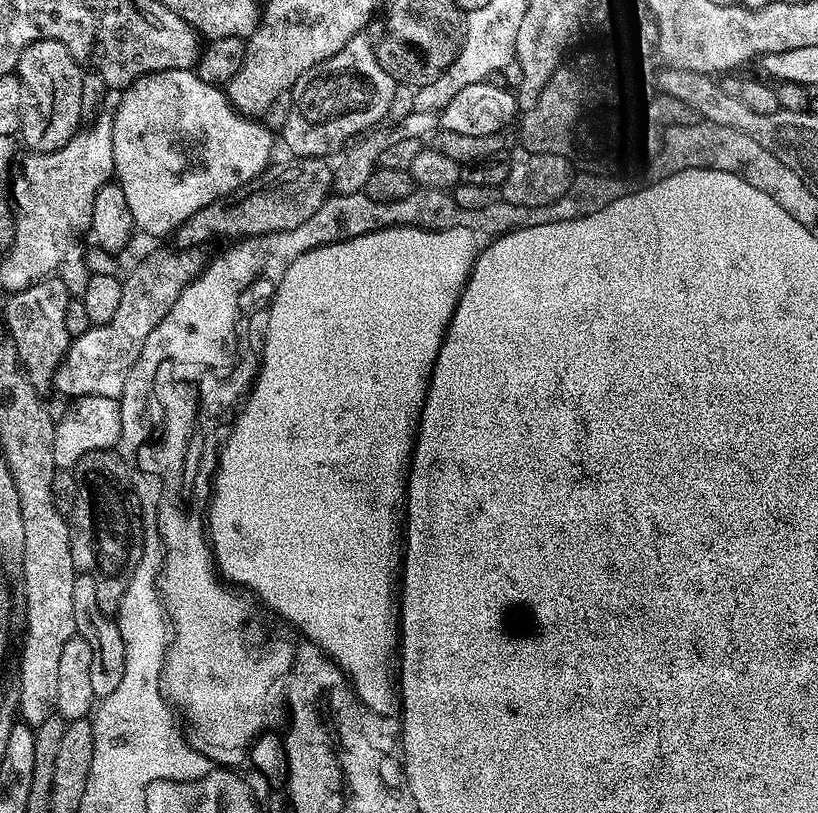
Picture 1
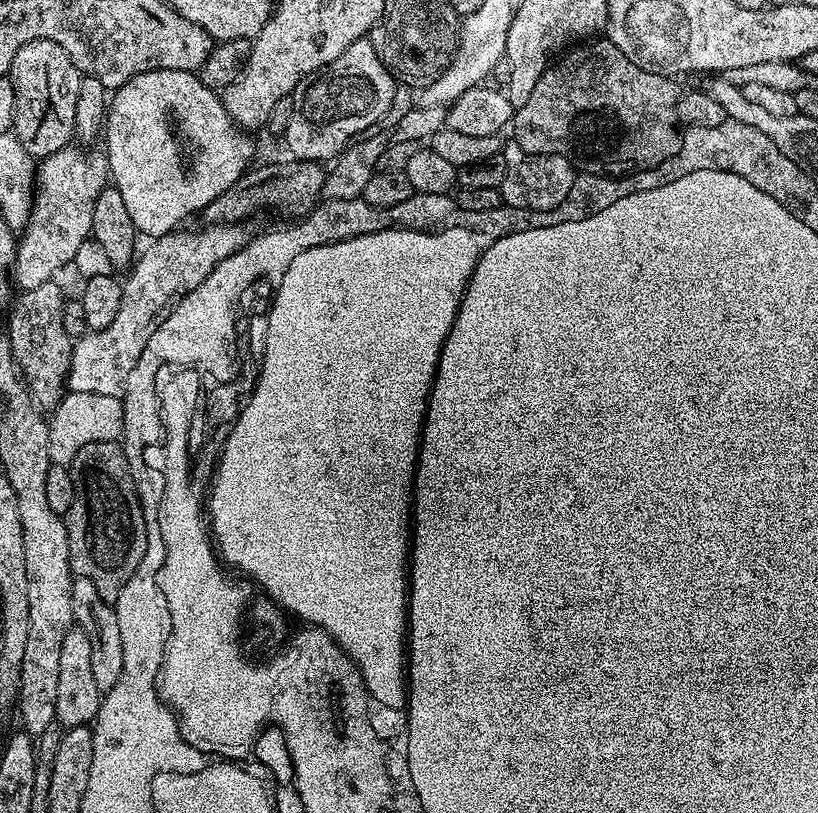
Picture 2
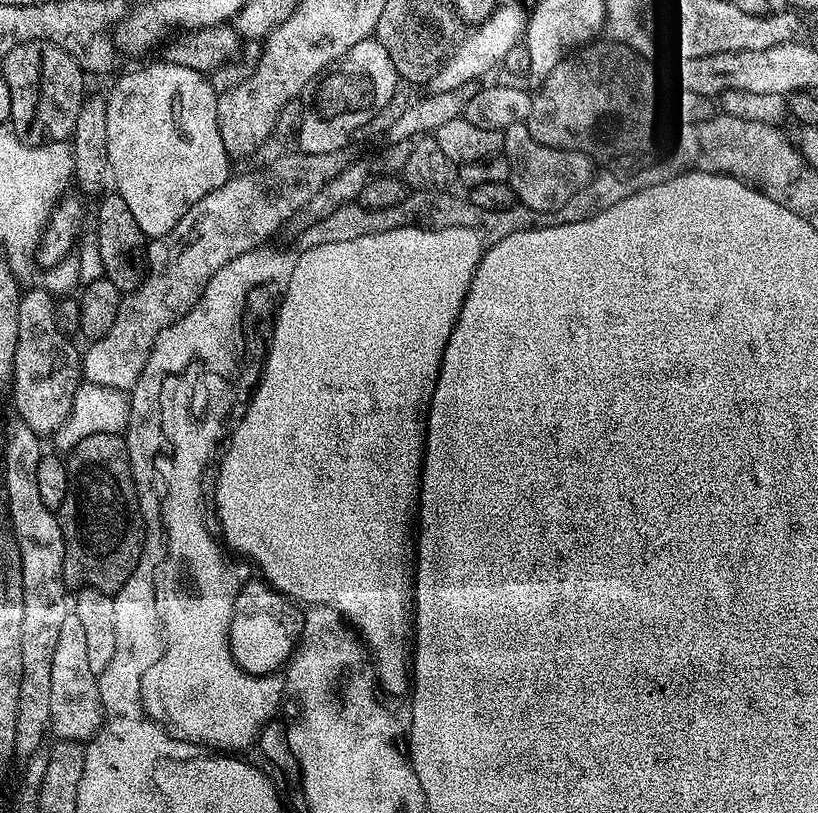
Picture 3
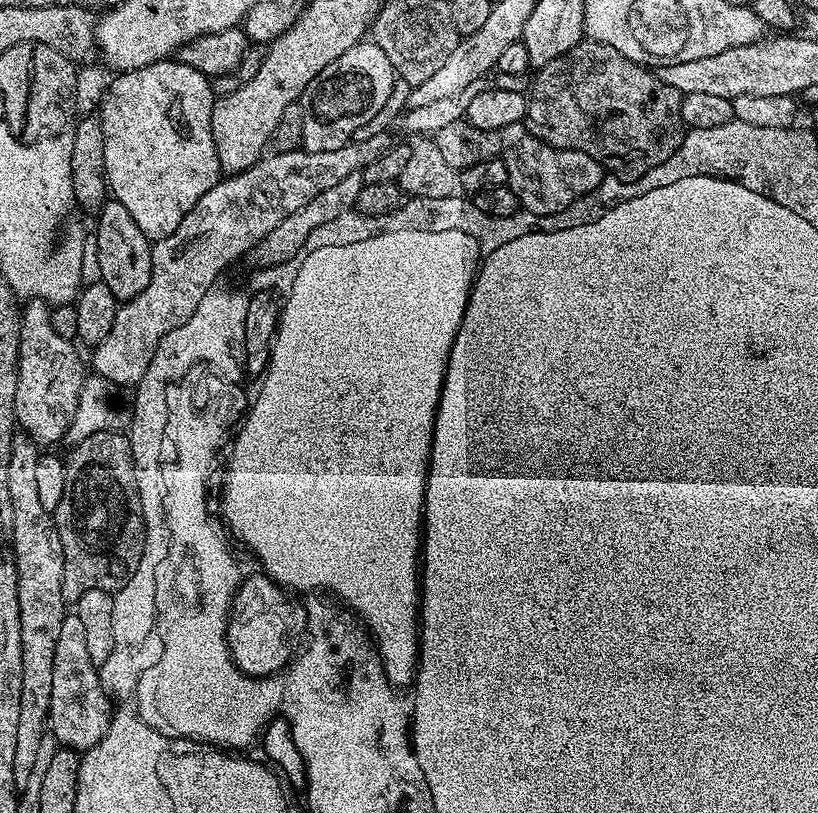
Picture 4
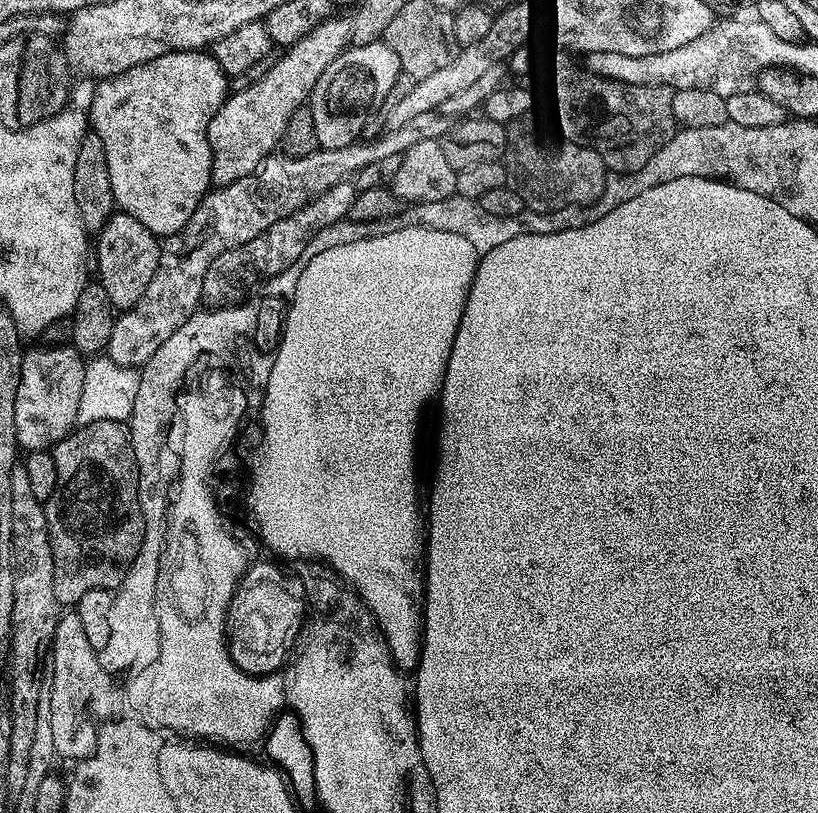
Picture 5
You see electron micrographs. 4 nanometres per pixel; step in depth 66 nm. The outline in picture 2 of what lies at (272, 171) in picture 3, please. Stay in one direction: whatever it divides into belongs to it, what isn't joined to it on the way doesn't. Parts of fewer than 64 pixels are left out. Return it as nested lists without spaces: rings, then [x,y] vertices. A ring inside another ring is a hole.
[[[236,222],[204,224],[197,232],[177,230],[155,237],[149,243],[152,245],[135,257],[127,273],[128,280],[123,281],[122,302],[114,322],[97,332],[89,331],[73,343],[67,391],[120,396],[130,370],[138,362],[154,330],[162,325],[186,294],[194,291],[211,274],[218,262],[230,258],[230,254],[248,244],[250,232],[240,227],[244,226]]]

